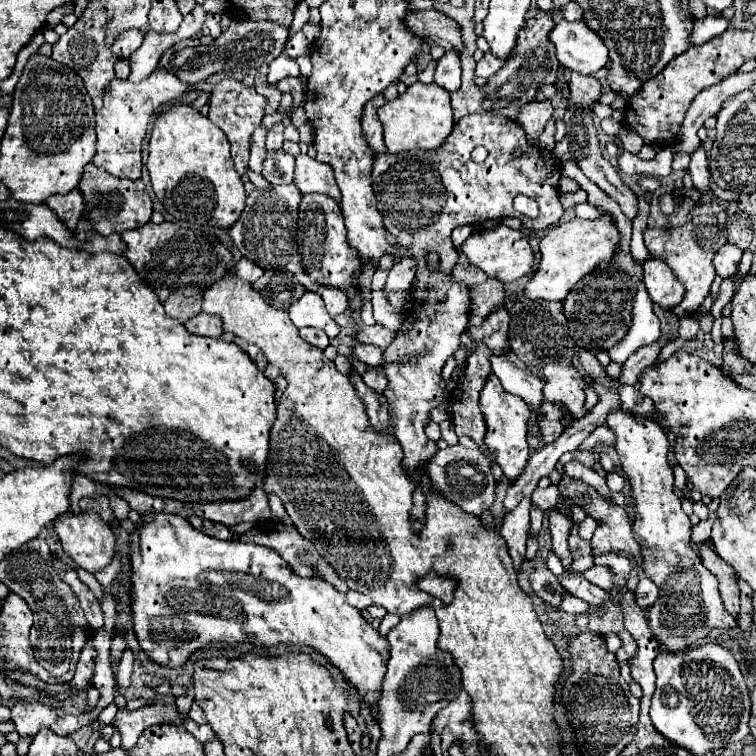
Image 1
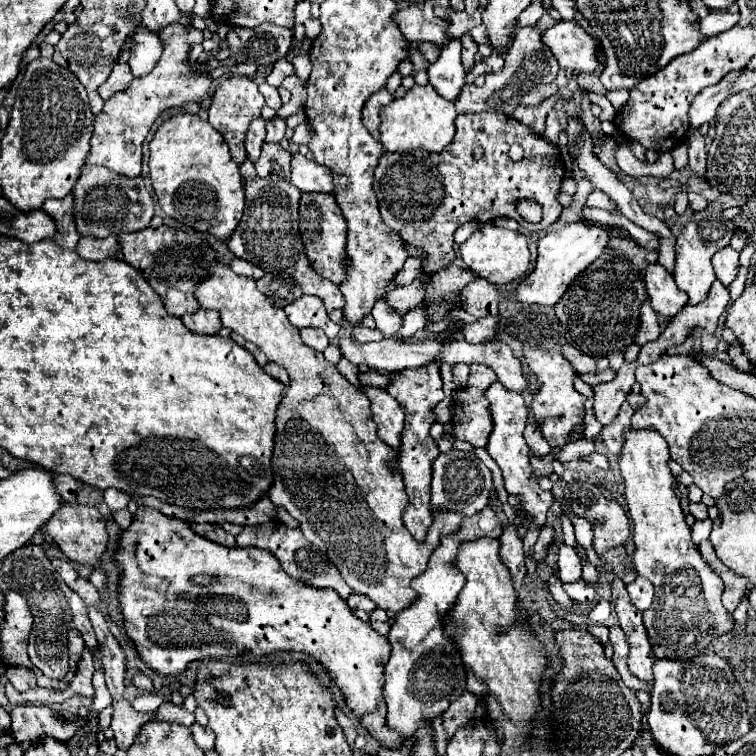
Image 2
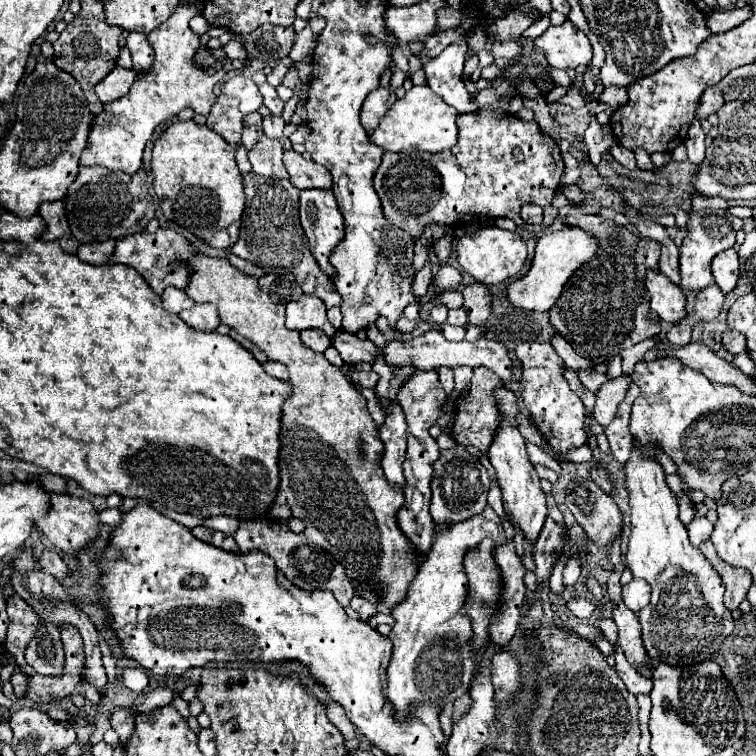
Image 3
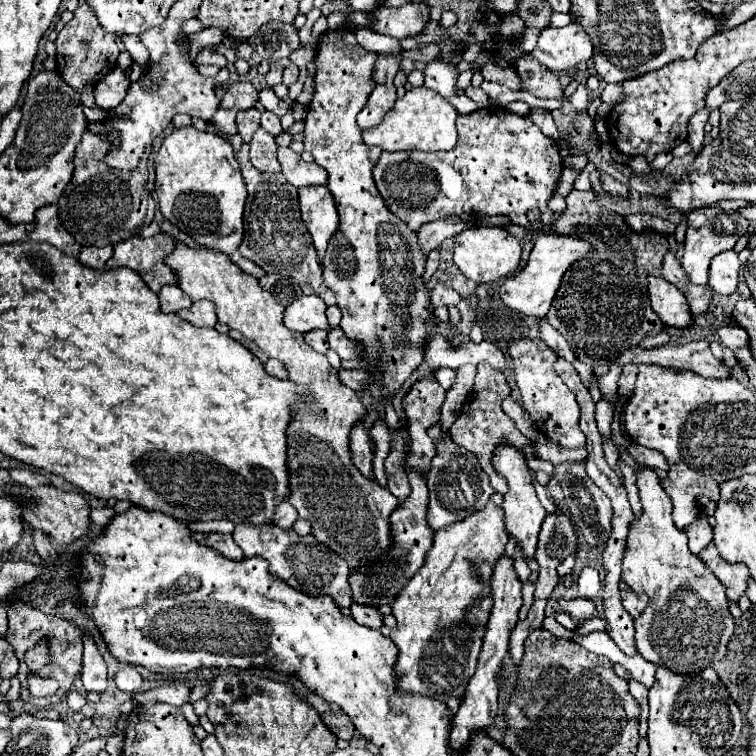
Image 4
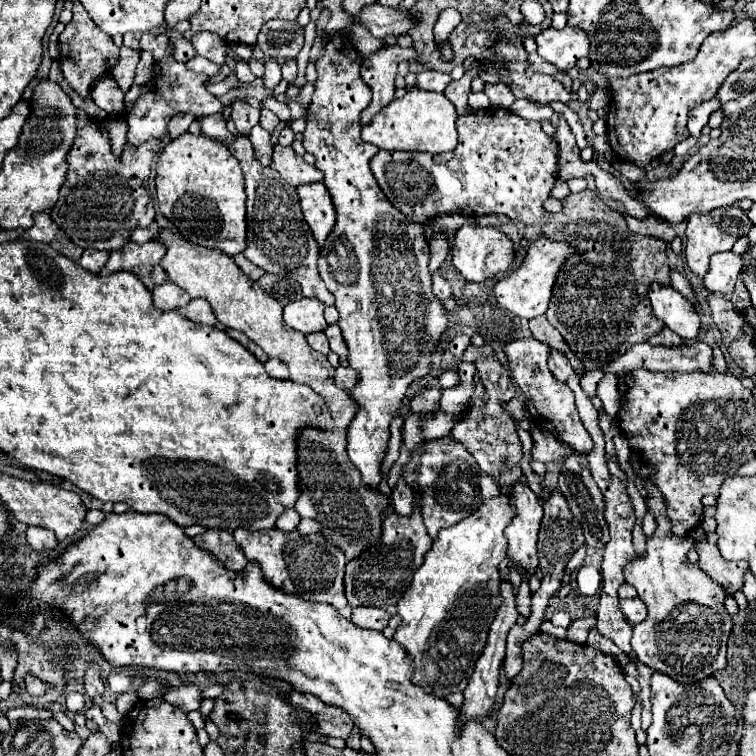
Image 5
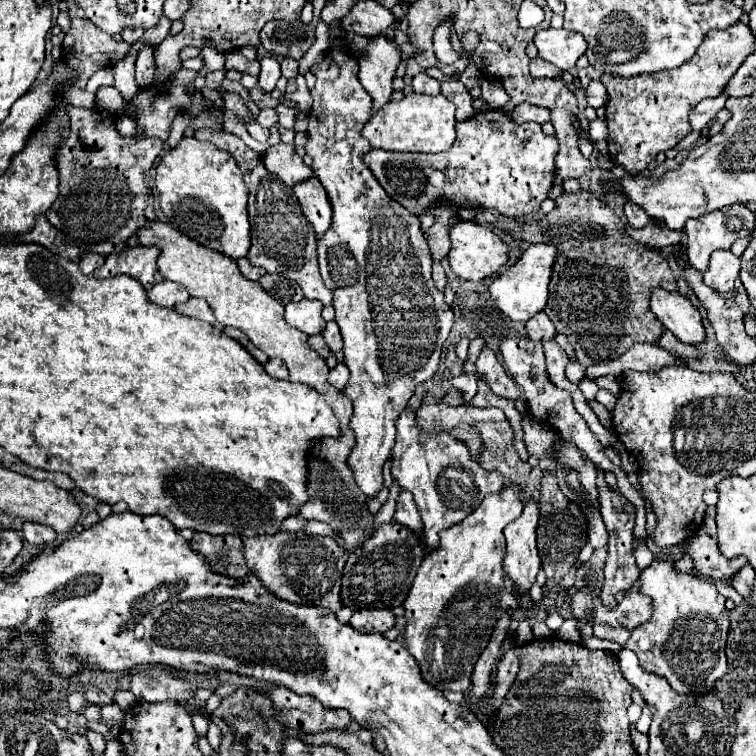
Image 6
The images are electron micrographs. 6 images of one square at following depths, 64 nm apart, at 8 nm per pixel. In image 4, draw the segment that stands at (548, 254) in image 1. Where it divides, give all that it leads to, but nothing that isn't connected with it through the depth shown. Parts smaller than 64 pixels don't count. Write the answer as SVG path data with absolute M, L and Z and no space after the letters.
M558 234L538 236L526 266L514 278L504 280L504 284L500 286L498 294L500 294L502 302L514 312L544 318L548 314L548 308L550 308L554 296L556 296L556 290L560 286L564 272L572 266L572 262L580 260L586 254L588 254L588 242L584 242L576 236L558 236Z

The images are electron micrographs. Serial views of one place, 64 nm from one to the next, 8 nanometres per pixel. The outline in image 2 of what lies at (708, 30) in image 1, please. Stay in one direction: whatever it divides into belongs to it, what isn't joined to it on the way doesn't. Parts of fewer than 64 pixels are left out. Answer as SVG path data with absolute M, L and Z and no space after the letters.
M710 12L702 22L700 22L700 32L704 34L704 38L708 36L716 36L720 32L730 30L732 26L736 26L740 20L740 14L728 14L728 12Z

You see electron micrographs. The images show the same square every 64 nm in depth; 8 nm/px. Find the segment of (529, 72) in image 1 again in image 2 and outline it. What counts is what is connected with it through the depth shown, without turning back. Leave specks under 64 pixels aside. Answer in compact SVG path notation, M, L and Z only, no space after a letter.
M528 26L528 28L520 28L510 44L508 54L504 56L506 64L498 70L486 76L486 84L476 88L476 86L464 86L460 98L454 102L458 114L464 112L486 112L486 110L504 110L506 114L512 114L516 110L516 106L520 104L522 94L526 94L526 90L536 82L554 82L556 74L558 74L558 64L556 58L552 56L552 52L540 42L542 32L538 34L536 26Z

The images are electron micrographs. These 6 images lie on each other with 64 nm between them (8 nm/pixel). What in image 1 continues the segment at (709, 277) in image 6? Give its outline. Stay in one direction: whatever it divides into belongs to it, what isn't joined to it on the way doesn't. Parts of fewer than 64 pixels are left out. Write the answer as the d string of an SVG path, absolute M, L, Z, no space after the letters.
M724 244L716 256L714 256L714 268L718 272L720 278L730 278L738 272L738 262L742 258L742 250L732 246L732 244Z

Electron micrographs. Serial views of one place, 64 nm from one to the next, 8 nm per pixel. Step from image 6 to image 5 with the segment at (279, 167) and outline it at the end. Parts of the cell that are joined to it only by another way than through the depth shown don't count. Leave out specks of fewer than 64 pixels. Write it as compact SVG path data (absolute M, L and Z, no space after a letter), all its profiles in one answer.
M280 144L274 146L272 168L294 188L300 184L322 182L322 174L316 170L316 166L306 164L304 158L300 154L296 154L290 146L288 148L284 148Z

